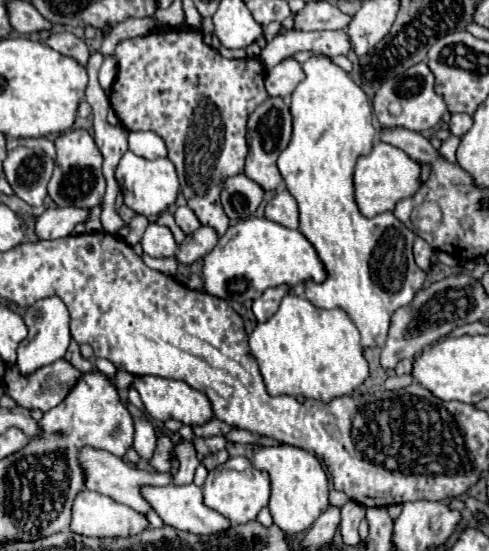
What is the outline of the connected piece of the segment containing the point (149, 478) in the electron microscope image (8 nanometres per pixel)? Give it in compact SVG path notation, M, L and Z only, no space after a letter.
M80 448L80 468L84 468L84 488L86 490L94 490L102 496L108 496L120 504L126 504L130 508L134 508L136 512L140 514L146 514L150 510L148 502L142 498L140 494L140 486L144 484L150 484L150 486L166 486L166 484L172 484L172 476L170 474L150 474L150 472L144 472L144 470L138 470L130 464L126 464L122 458L118 456L112 456L110 452L104 452L104 450L96 450L96 448Z

